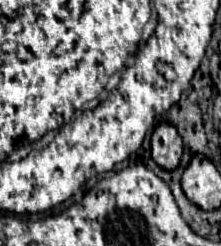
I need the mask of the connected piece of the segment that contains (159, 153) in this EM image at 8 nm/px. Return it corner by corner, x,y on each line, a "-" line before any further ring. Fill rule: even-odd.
172,124
156,126
152,134
152,160
164,170
176,170
182,158
182,138

